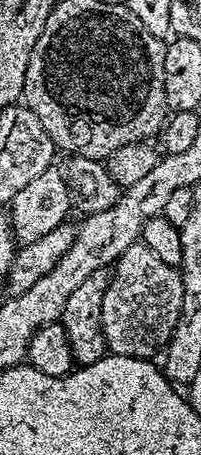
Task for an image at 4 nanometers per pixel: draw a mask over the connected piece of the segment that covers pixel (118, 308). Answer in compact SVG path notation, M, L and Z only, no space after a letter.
M144 243L134 244L113 265L110 285L102 299L102 333L106 339L107 349L115 356L149 360L157 357L170 343L174 327L182 313L182 274L175 265L164 262Z

